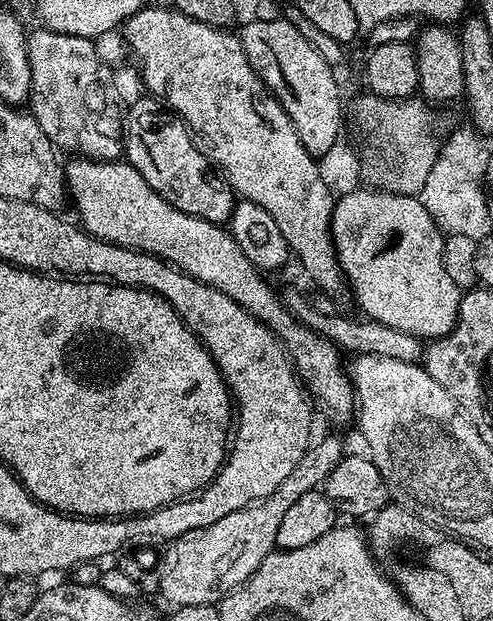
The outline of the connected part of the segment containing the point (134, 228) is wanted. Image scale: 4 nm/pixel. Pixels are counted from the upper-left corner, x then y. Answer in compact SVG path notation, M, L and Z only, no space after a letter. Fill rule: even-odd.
M78 156L70 161L73 162L65 165L65 187L68 200L71 205L73 201L81 216L80 228L112 245L136 249L139 253L152 253L199 283L210 285L215 291L235 299L239 307L277 334L302 386L320 412L322 409L333 421L345 421L348 417L350 420L354 416L353 383L349 380L346 362L341 362L342 351L327 338L294 320L283 306L278 290L273 290L261 278L264 276L247 255L243 255L228 228L187 215L167 203L167 199L160 197L128 160L91 161L88 157Z

